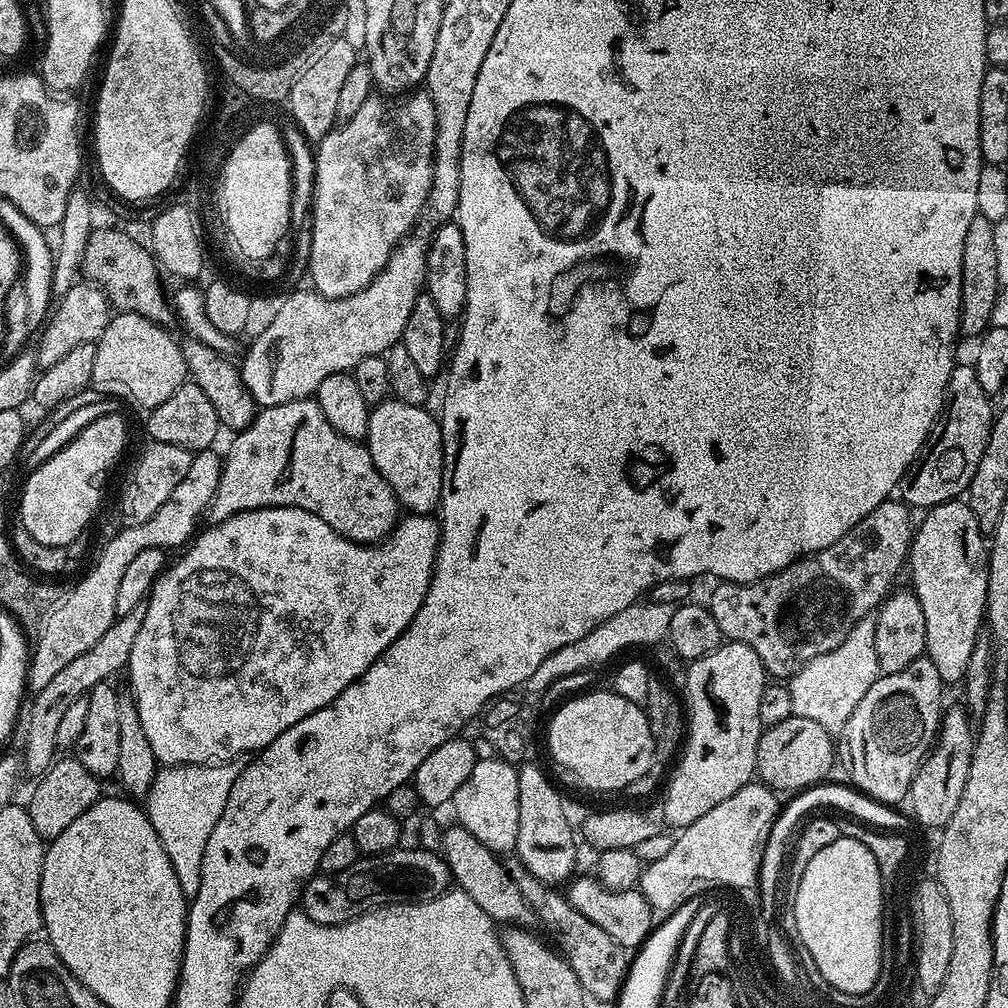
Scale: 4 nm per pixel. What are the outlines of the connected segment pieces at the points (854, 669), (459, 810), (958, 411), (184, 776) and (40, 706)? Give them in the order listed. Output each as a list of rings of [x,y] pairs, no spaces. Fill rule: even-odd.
[[[875,619],[859,620],[846,634],[842,646],[806,662],[802,670],[798,670],[787,681],[790,690],[792,711],[802,718],[811,718],[818,726],[833,734],[843,733],[850,714],[854,714],[854,706],[862,702],[866,690],[881,675],[878,666],[878,654],[874,654]]]
[[[493,758],[490,761],[477,759],[470,778],[458,786],[452,795],[450,808],[456,811],[455,823],[461,824],[482,846],[491,852],[508,854],[516,847],[518,838],[518,768],[515,763]]]
[[[957,363],[950,374],[950,382],[944,387],[940,416],[928,435],[928,442],[920,447],[916,461],[900,479],[899,499],[913,509],[927,510],[967,493],[970,478],[974,478],[974,470],[978,470],[978,462],[982,462],[986,438],[990,438],[994,407],[988,400],[991,400],[989,393],[984,392],[978,383],[975,367],[971,363]]]
[[[240,758],[219,764],[164,766],[157,771],[150,786],[146,797],[146,811],[154,826],[154,834],[158,834],[166,850],[166,858],[170,858],[170,866],[174,866],[174,874],[178,874],[178,884],[182,886],[182,894],[186,898],[198,894],[198,886],[202,882],[202,854],[206,854],[206,842],[210,839],[214,826],[218,826],[218,818],[222,818],[222,810],[226,810],[230,786],[234,786],[244,766],[245,761]]]
[[[144,599],[130,608],[130,613],[116,618],[113,625],[104,632],[104,636],[92,648],[86,650],[66,667],[57,672],[47,686],[35,691],[34,700],[28,712],[26,730],[24,732],[24,752],[22,751],[22,768],[32,778],[39,778],[47,772],[54,763],[57,753],[57,738],[59,723],[69,705],[76,698],[90,692],[95,685],[105,683],[114,672],[123,671],[127,667],[130,650],[142,628],[142,619],[146,618],[149,602]]]

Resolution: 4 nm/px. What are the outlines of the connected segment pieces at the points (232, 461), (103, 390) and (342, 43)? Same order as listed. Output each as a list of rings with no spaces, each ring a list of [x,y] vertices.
[[[315,398],[260,408],[252,424],[232,438],[228,453],[222,456],[221,480],[207,509],[209,521],[259,508],[297,508],[322,518],[326,526],[359,544],[384,540],[396,527],[396,495],[378,474],[374,458],[361,441],[338,434],[326,422]]]
[[[117,311],[95,343],[91,387],[97,388],[101,397],[117,402],[125,400],[143,410],[162,406],[162,402],[166,402],[166,398],[189,379],[181,341],[176,341],[167,331],[167,327],[142,314]]]
[[[343,38],[334,42],[327,42],[324,51],[312,67],[303,71],[294,85],[290,86],[290,92],[286,101],[286,107],[290,115],[291,123],[297,124],[302,134],[309,142],[319,142],[326,138],[326,134],[335,128],[338,123],[338,97],[342,91],[342,85],[350,75],[350,70],[358,63],[358,49],[350,46]]]

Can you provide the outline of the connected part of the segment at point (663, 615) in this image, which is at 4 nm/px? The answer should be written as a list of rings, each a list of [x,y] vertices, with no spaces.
[[[639,600],[624,610],[618,611],[612,618],[601,622],[578,642],[564,646],[548,655],[538,666],[538,670],[531,675],[524,685],[525,691],[532,694],[544,691],[560,678],[566,678],[580,670],[592,668],[608,661],[620,650],[634,646],[648,646],[661,642],[667,637],[669,622],[674,616],[677,605],[672,603],[654,603],[651,600]]]

